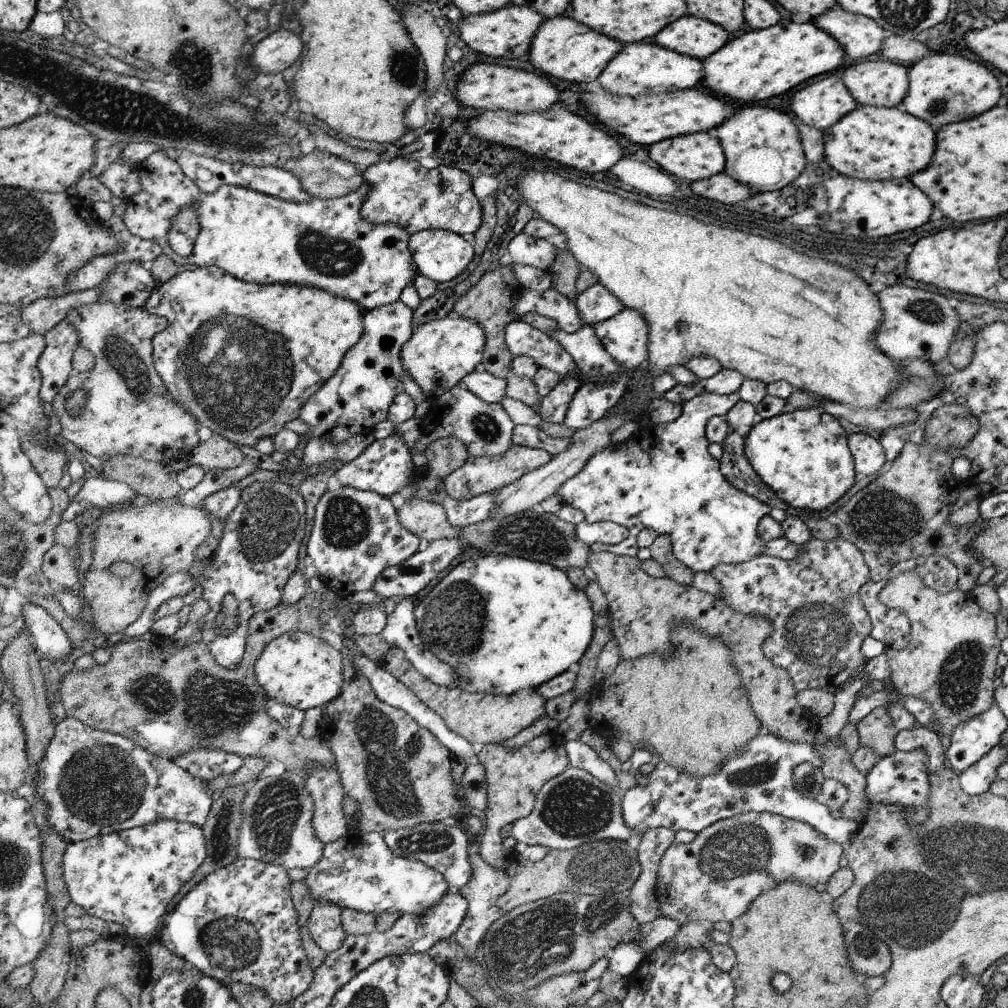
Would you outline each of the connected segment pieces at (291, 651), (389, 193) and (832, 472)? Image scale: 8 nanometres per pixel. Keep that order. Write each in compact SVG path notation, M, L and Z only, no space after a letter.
M292 631L282 633L264 647L256 661L255 673L269 701L276 700L304 713L339 696L344 684L345 657L345 651L337 650L319 636Z
M396 158L370 165L363 172L363 179L371 186L367 200L363 202L363 217L377 225L392 223L414 234L424 229L446 229L453 233L472 236L482 224L482 208L472 190L473 182L468 173L446 165L426 167L410 158Z
M822 407L784 411L769 419L757 419L745 436L743 447L759 478L794 508L824 510L856 482L855 458L846 446L846 430Z

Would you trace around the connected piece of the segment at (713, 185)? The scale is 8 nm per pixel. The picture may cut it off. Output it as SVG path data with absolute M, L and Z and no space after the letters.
M724 171L712 175L710 178L688 183L690 190L702 198L712 198L722 204L734 204L750 196L750 188L734 180Z

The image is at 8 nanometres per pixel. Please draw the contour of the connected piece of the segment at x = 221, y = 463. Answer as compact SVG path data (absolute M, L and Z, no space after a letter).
M212 435L210 439L206 441L204 444L199 444L193 453L193 456L190 458L194 464L202 466L206 466L208 470L226 470L230 468L236 468L236 466L240 466L242 464L245 457L240 451L239 446L226 440L223 436L220 435Z

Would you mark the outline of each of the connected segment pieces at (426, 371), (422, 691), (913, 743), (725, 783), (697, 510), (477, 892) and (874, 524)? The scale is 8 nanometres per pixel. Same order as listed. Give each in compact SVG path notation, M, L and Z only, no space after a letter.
M448 315L414 328L410 340L401 350L403 370L433 404L482 362L486 344L486 332L480 324L458 315Z
M390 646L379 663L384 670L392 673L402 684L405 684L430 710L439 714L452 732L465 738L469 743L504 742L547 714L547 699L535 690L526 698L518 698L515 695L471 693L458 687L450 689L438 686L424 678L404 651L398 647Z
M916 726L910 730L901 730L895 736L895 747L898 751L927 751L927 770L937 773L944 767L946 754L942 748L940 734L928 726Z
M760 730L738 755L725 760L716 774L697 781L670 765L658 765L646 777L646 784L635 784L621 795L622 814L634 838L641 838L648 829L671 828L700 833L715 822L750 811L764 811L796 819L815 827L829 839L843 846L851 844L861 824L850 819L832 817L831 809L820 798L810 798L796 786L796 770L800 764L822 766L821 755L808 743L793 743Z
M737 392L722 397L720 394L704 393L694 400L687 401L682 416L671 423L655 425L647 418L641 420L637 431L625 441L617 445L610 444L596 452L575 477L564 482L556 493L560 493L566 504L580 509L585 514L586 521L589 523L612 521L629 530L629 537L618 544L594 542L590 545L591 552L605 551L636 557L638 532L642 528L652 528L659 535L668 535L671 538L673 555L694 572L711 572L720 563L737 565L764 554L792 560L803 553L803 545L814 537L806 522L798 516L786 515L786 518L780 522L783 536L768 539L766 543L764 534L760 534L758 522L770 514L771 506L732 486L721 473L719 460L708 452L710 442L705 433L707 422L712 417L726 416L731 407L740 401L740 394Z
M471 837L470 855L471 855L471 881L467 882L460 892L466 897L469 907L467 908L467 915L464 917L462 924L455 932L455 939L467 950L471 959L479 960L478 948L480 947L480 940L485 938L486 932L493 925L495 920L498 920L504 912L497 905L497 900L507 892L509 889L509 876L507 872L494 868L481 857L482 844L478 844Z
M944 404L939 406L931 414L924 428L925 439L921 443L904 443L901 453L894 461L889 463L887 468L881 470L881 474L866 487L858 491L842 506L837 509L834 516L838 518L839 536L847 539L848 542L856 543L863 553L863 558L870 567L871 579L874 582L886 578L888 571L894 564L909 558L924 556L940 556L947 558L956 565L959 572L956 588L968 592L976 586L976 580L982 569L986 566L983 559L975 554L974 540L978 534L983 532L986 522L979 521L972 526L955 527L949 523L949 514L952 505L957 499L963 483L959 483L952 475L950 467L953 465L953 458L949 455L949 449L963 449L978 432L979 424L973 412L966 408L966 405Z

